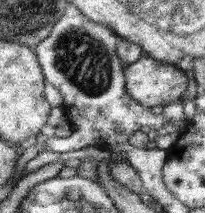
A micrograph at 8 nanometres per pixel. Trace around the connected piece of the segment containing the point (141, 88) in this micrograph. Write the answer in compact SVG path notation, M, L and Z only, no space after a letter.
M124 38L119 41L117 53L120 59L128 65L125 69L127 90L132 97L136 98L136 101L151 108L156 107L156 105L163 107L182 100L182 95L188 87L188 77L186 77L183 69L178 68L177 65L167 64L148 56L146 51L138 44Z

